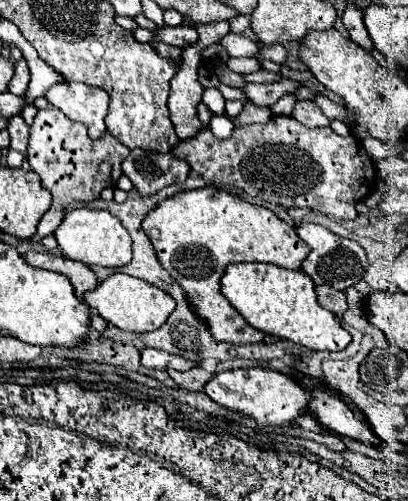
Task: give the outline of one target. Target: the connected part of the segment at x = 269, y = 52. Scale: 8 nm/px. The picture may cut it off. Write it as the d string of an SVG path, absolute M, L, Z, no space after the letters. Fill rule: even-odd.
M273 44L273 46L263 48L259 52L261 52L261 54L257 54L259 60L273 60L277 64L283 64L285 62L285 48L281 44Z

